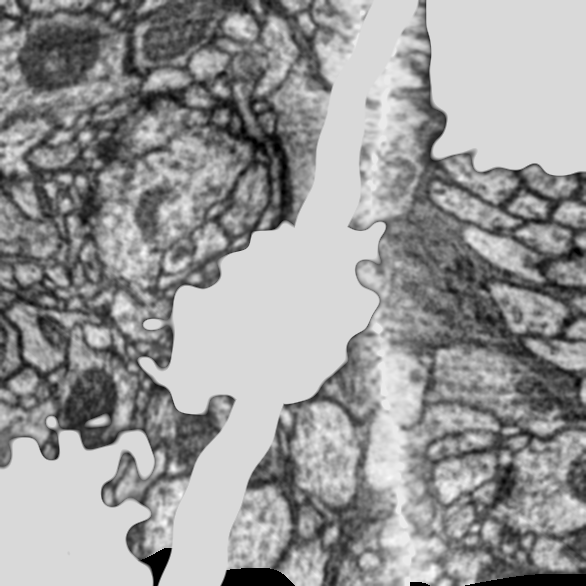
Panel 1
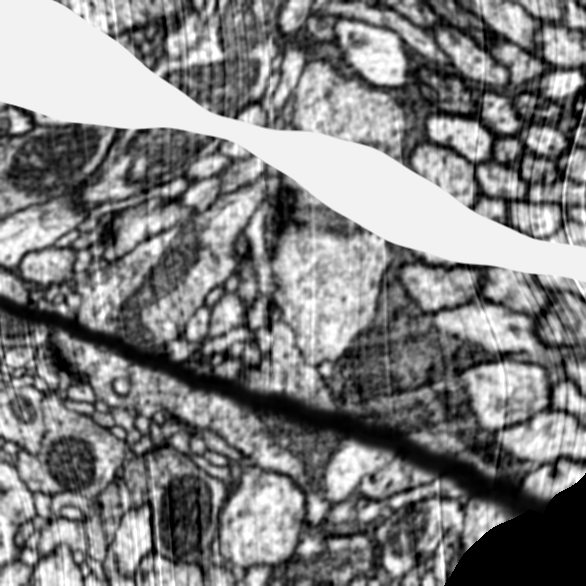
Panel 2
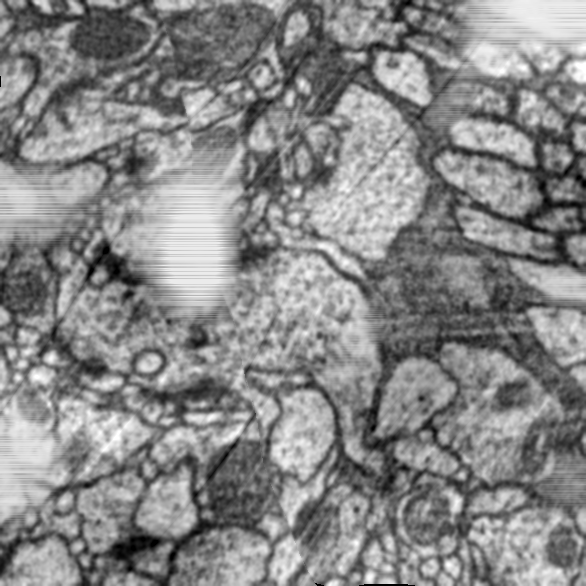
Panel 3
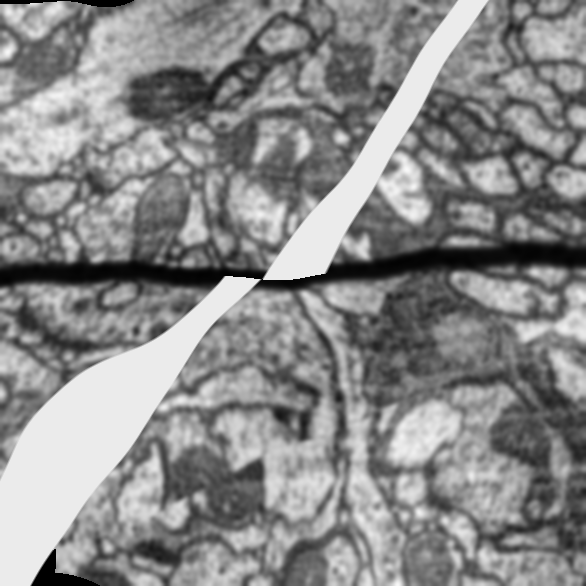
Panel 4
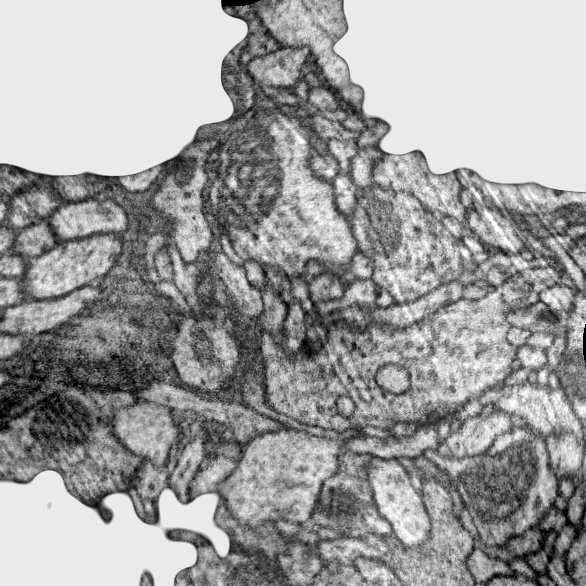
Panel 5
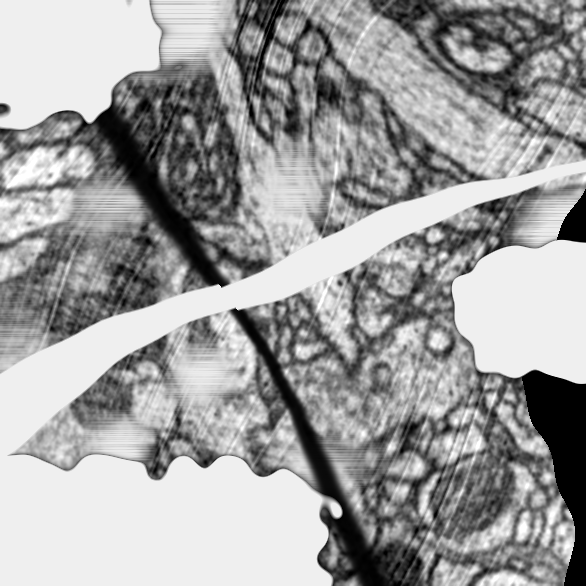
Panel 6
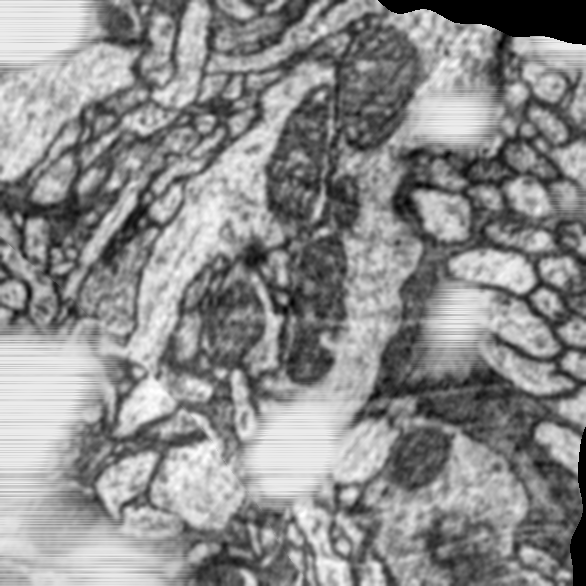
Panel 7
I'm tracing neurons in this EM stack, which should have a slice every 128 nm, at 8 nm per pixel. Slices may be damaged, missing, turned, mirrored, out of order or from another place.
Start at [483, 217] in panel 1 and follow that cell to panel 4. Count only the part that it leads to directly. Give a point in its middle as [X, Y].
[518, 297]

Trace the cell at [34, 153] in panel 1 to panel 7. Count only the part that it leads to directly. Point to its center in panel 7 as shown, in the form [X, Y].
[55, 187]

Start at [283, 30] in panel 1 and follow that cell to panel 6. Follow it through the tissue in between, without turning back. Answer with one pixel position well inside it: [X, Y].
[391, 262]

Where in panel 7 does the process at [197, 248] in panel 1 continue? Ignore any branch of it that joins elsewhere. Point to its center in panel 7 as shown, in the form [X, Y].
[213, 142]

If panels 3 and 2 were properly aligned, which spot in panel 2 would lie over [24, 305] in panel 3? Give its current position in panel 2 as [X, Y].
[13, 330]

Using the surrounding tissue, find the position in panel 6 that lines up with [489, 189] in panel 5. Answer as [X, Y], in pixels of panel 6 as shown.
[448, 158]

